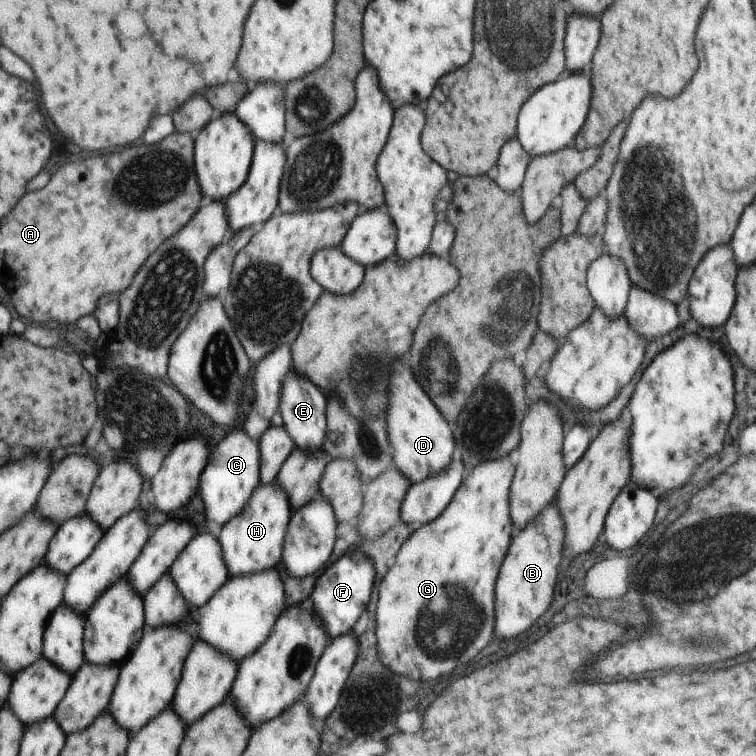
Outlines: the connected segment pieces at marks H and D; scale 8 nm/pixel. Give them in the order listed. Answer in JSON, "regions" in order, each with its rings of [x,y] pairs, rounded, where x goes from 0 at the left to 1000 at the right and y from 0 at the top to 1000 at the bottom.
{"regions":[[[[365,635],[356,640],[343,639],[336,646],[324,673],[295,693],[287,709],[302,762],[329,762],[361,751],[369,743],[372,717],[374,709],[378,709],[380,685],[382,685],[382,661],[380,653],[372,648],[372,643]]],[[[522,479],[517,487],[516,509],[516,534],[508,556],[512,556],[517,593],[522,595],[521,616],[538,630],[538,635],[544,635],[545,642],[590,622],[597,612],[599,577],[578,537],[530,479]]]]}

